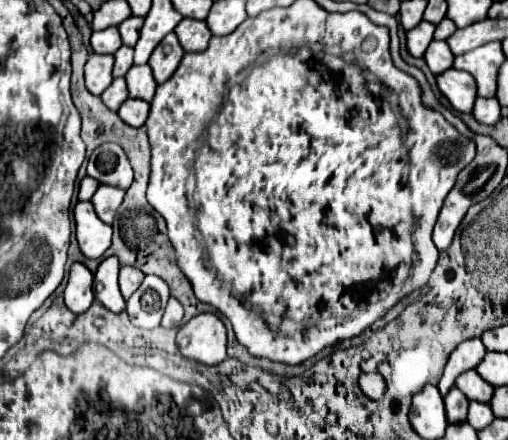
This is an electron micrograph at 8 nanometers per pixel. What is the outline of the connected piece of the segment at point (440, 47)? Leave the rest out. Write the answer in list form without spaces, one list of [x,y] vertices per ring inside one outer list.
[[[434,40],[426,54],[424,54],[424,60],[428,64],[428,68],[434,72],[434,74],[442,74],[444,70],[452,68],[452,62],[454,62],[454,54],[448,46],[448,42],[442,42],[442,40]]]

